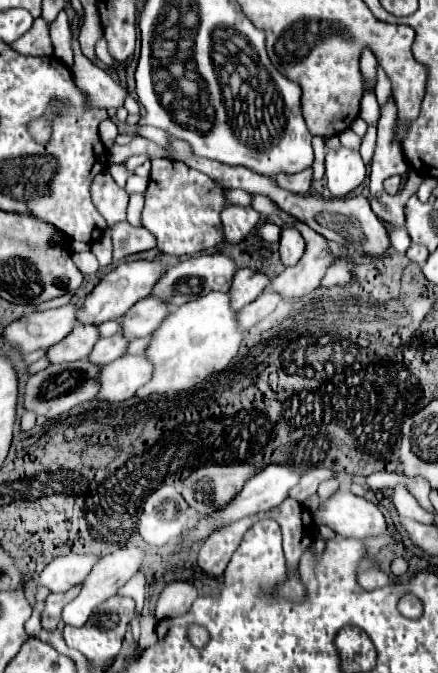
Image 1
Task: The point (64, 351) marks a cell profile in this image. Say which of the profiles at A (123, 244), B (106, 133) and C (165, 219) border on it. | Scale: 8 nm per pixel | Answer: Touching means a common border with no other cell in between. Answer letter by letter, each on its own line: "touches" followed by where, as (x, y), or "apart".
A: apart
B: apart
C: apart

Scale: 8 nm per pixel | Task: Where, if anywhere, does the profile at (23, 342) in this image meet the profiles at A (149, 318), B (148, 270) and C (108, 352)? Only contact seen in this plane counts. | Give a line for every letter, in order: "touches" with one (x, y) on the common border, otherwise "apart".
A: apart
B: touches (77, 315)
C: apart

